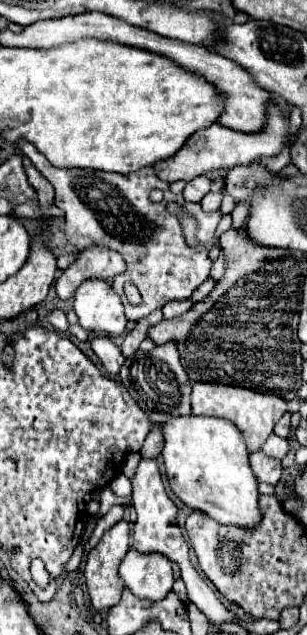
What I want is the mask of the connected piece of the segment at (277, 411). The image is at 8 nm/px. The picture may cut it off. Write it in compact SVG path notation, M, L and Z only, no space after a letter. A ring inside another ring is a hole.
M197 382L192 385L191 412L194 415L211 417L223 417L237 425L237 429L243 433L249 453L255 453L261 449L265 439L273 433L275 423L283 417L287 403L281 397L275 397L271 393L257 393L251 389L239 389L233 385L220 383Z

